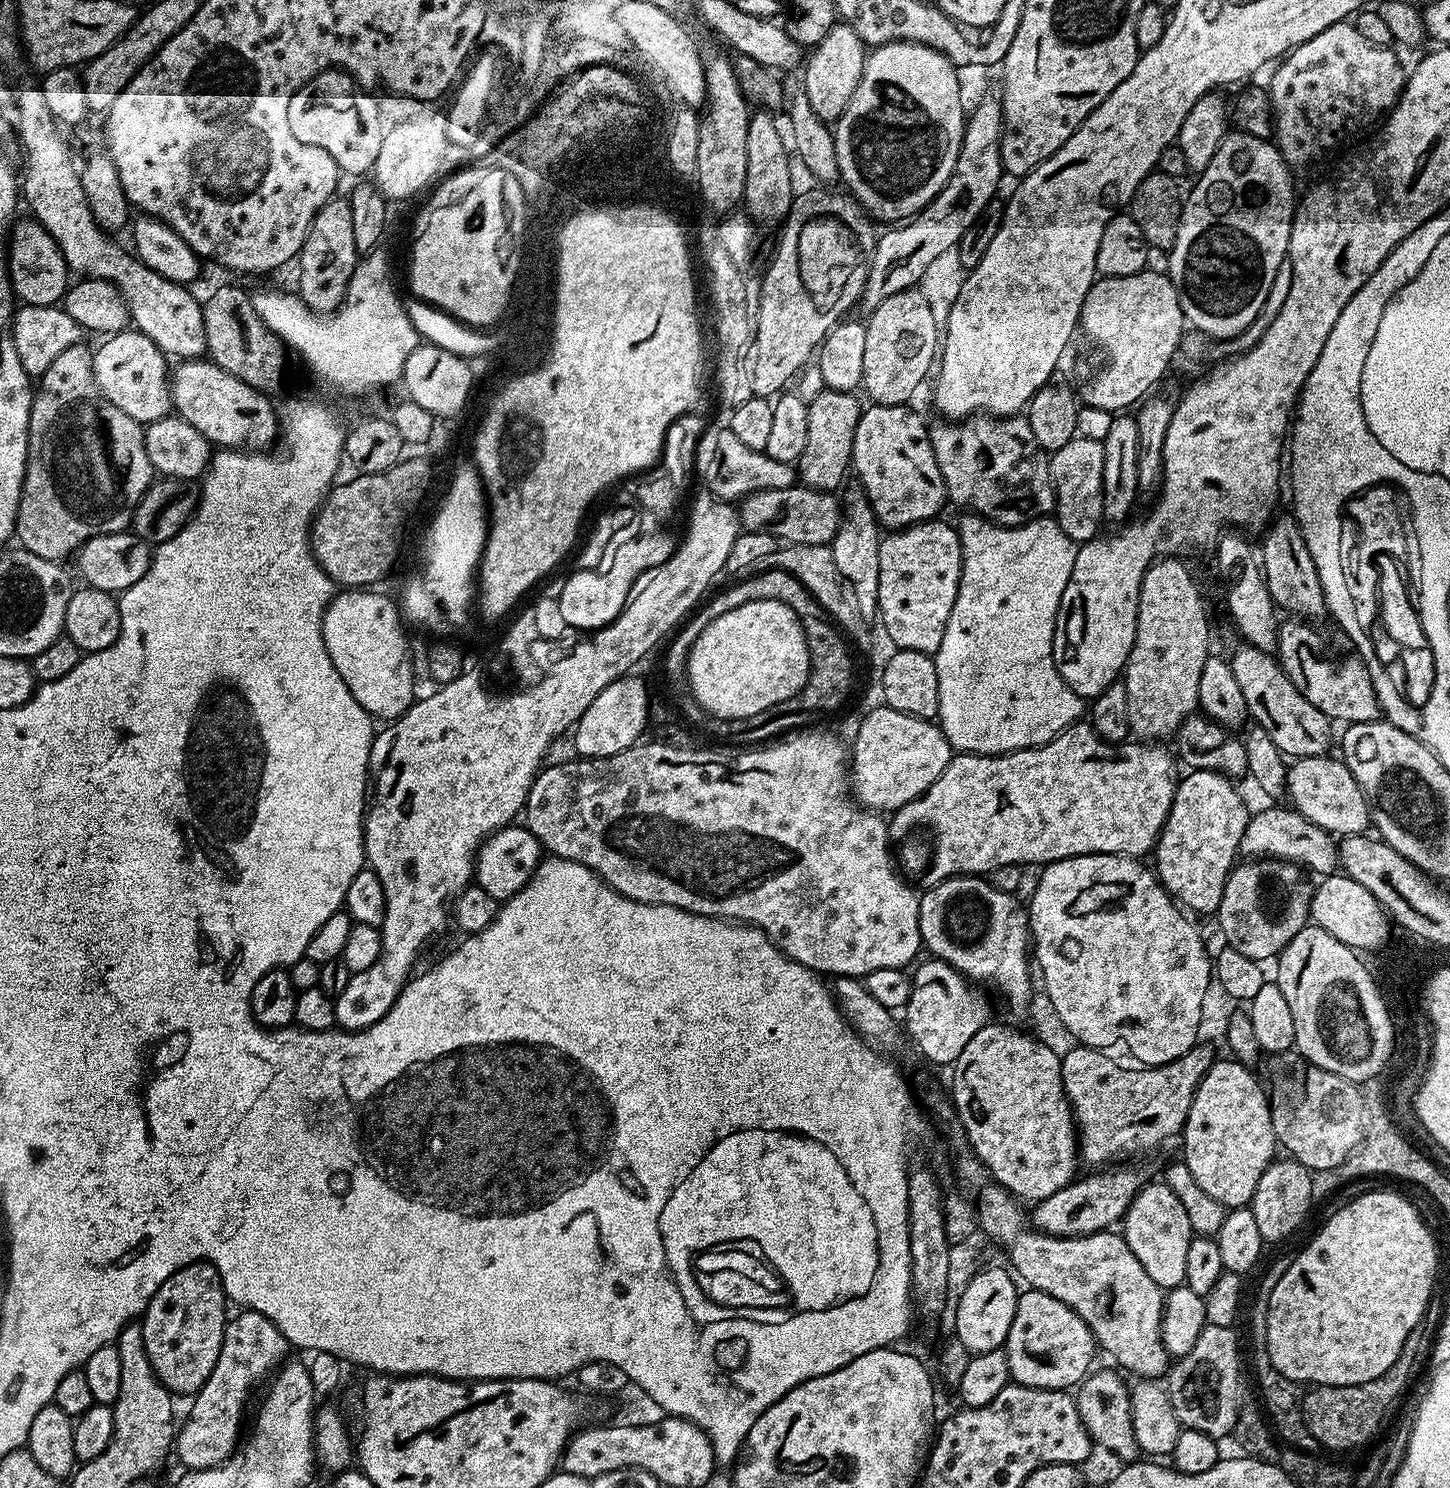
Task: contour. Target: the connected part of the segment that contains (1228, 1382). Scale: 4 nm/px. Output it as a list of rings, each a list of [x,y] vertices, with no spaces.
[[[1205,1324],[1194,1350],[1179,1357],[1166,1373],[1168,1397],[1185,1429],[1193,1428],[1213,1438],[1233,1431],[1240,1417],[1240,1344],[1232,1328]]]

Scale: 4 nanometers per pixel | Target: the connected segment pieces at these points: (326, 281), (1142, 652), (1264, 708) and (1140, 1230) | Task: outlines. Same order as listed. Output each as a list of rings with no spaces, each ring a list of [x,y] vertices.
[[[347,199],[327,200],[318,210],[304,244],[300,248],[300,289],[298,295],[310,311],[331,314],[344,303],[348,279],[356,274],[358,255],[355,250],[351,206]]]
[[[1161,558],[1148,568],[1142,580],[1140,587],[1140,601],[1138,602],[1138,618],[1136,619],[1136,637],[1134,646],[1130,650],[1128,664],[1124,667],[1122,673],[1122,683],[1126,686],[1126,694],[1130,702],[1130,726],[1132,727],[1131,735],[1140,742],[1164,742],[1164,739],[1175,737],[1179,731],[1184,719],[1193,715],[1197,711],[1200,703],[1198,694],[1198,682],[1202,682],[1202,666],[1206,666],[1210,649],[1208,649],[1208,612],[1204,609],[1204,600],[1200,597],[1200,588],[1196,585],[1196,580],[1192,577],[1192,572],[1183,564],[1180,558]]]
[[[1237,644],[1230,655],[1230,663],[1234,678],[1242,690],[1242,698],[1246,698],[1249,717],[1266,730],[1271,741],[1285,757],[1328,756],[1333,751],[1333,721],[1307,701],[1301,689],[1281,671],[1275,655],[1258,650],[1253,644]]]
[[[1145,1183],[1141,1187],[1140,1193],[1132,1199],[1132,1205],[1124,1214],[1122,1235],[1138,1262],[1142,1262],[1146,1274],[1154,1278],[1159,1288],[1171,1290],[1184,1284],[1186,1250],[1190,1250],[1194,1233],[1190,1218],[1186,1218],[1186,1209],[1182,1207],[1182,1202],[1178,1202],[1178,1194],[1174,1194],[1167,1184]]]

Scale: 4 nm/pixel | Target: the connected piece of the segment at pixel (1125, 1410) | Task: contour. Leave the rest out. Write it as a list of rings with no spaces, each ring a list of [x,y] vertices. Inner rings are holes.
[[[1096,1372],[1080,1381],[1074,1395],[1078,1414],[1086,1426],[1093,1445],[1100,1445],[1116,1454],[1124,1462],[1136,1462],[1142,1453],[1138,1446],[1138,1438],[1134,1438],[1134,1422],[1132,1421],[1132,1394],[1129,1385],[1120,1381],[1121,1373]]]

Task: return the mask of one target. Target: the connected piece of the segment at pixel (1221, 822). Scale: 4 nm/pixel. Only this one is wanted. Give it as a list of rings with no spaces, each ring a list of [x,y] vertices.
[[[1199,770],[1187,774],[1189,776],[1176,785],[1168,821],[1156,842],[1154,870],[1169,896],[1185,909],[1216,914],[1220,911],[1222,890],[1237,863],[1250,813],[1241,789],[1229,777],[1220,772]]]

